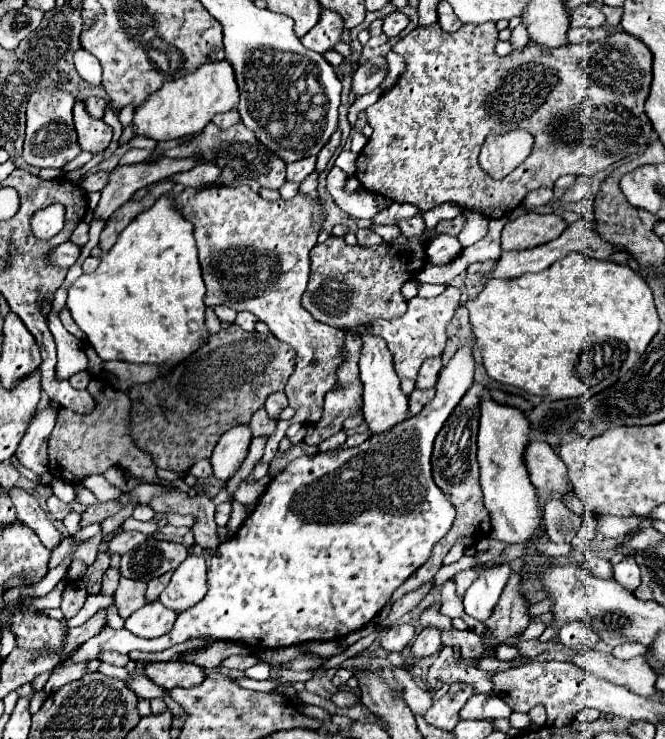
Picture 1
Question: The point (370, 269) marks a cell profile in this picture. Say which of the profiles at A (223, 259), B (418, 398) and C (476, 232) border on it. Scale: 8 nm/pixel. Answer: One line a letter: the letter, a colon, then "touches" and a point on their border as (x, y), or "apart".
A: touches (305, 289)
B: apart
C: touches (462, 224)

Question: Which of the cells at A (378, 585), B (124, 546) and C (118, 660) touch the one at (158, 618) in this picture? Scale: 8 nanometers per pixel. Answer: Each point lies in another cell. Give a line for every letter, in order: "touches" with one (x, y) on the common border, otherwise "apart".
A: touches (153, 637)
B: apart
C: apart

